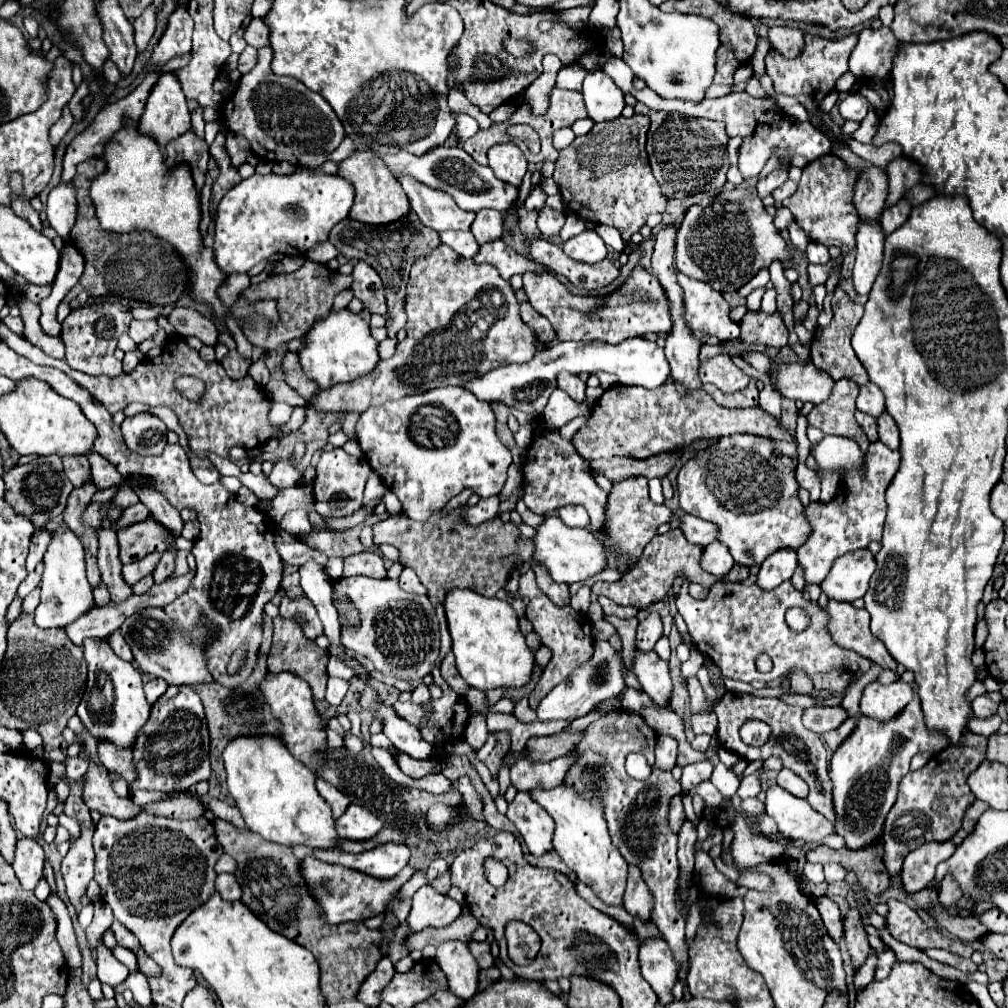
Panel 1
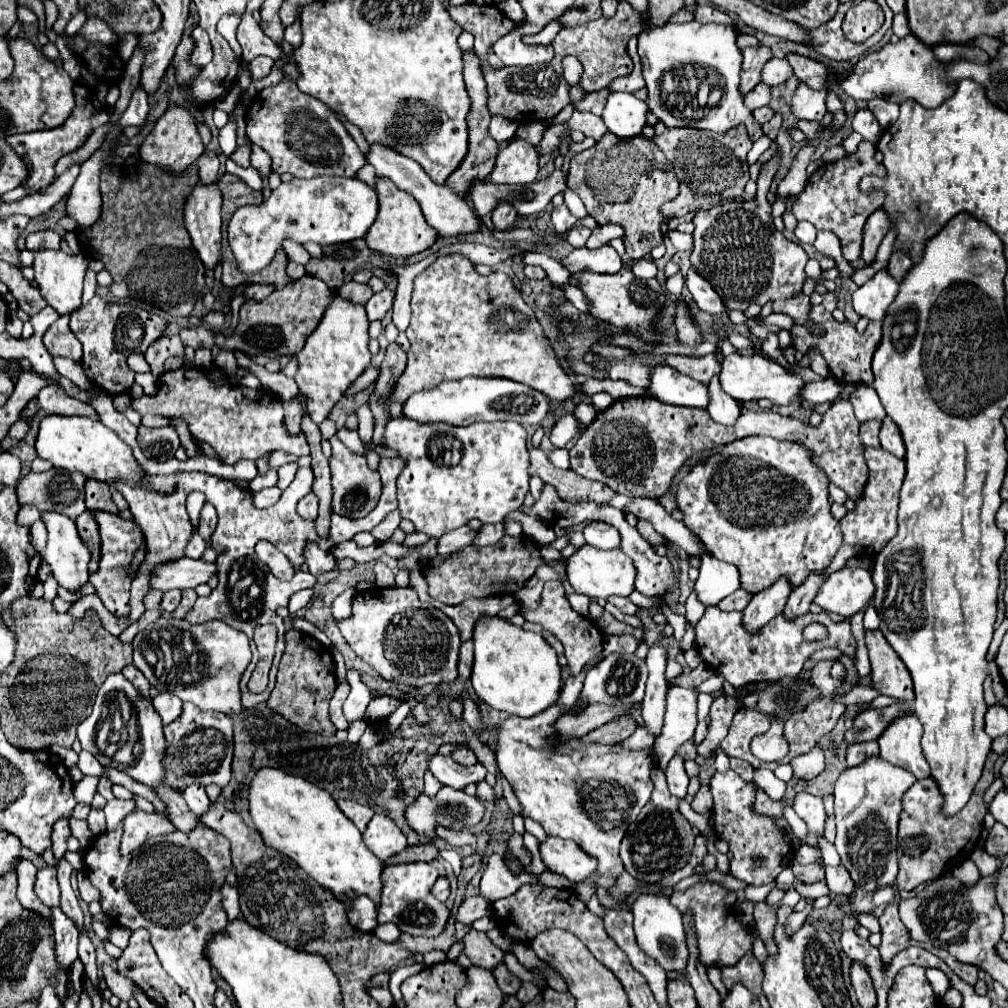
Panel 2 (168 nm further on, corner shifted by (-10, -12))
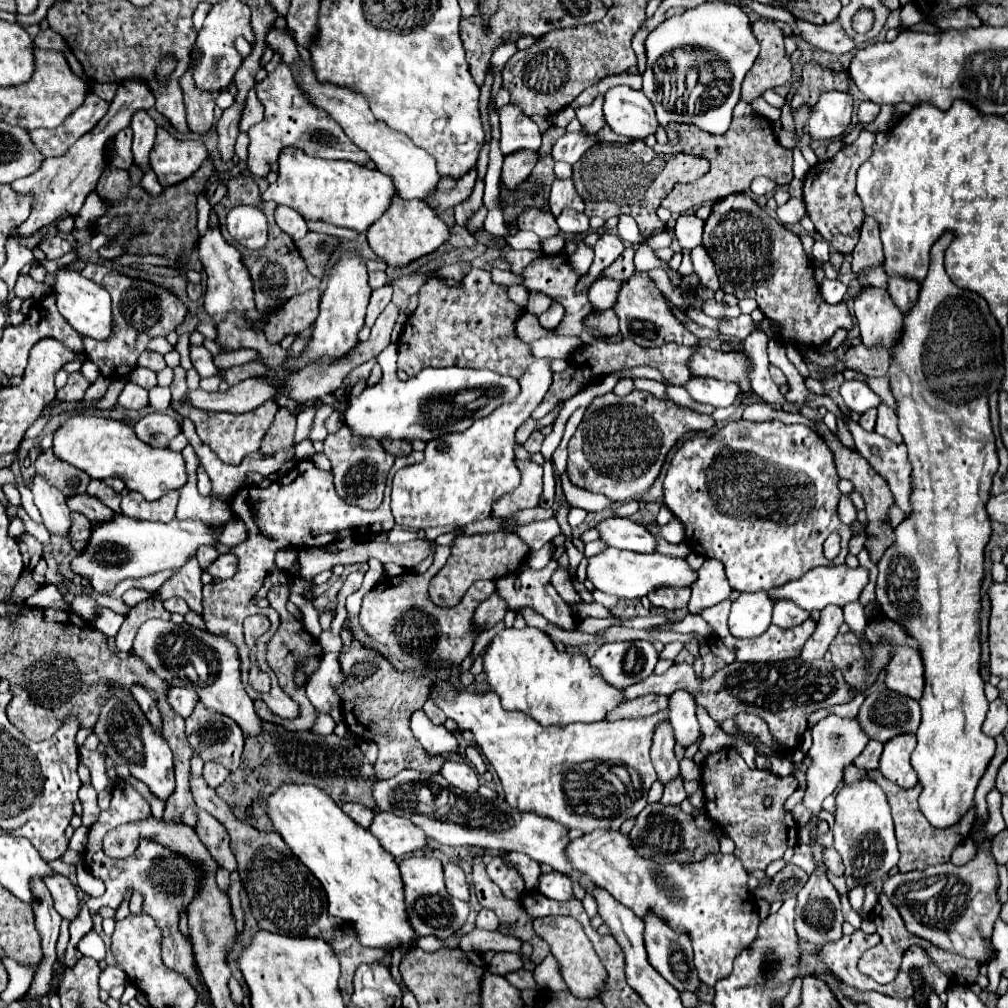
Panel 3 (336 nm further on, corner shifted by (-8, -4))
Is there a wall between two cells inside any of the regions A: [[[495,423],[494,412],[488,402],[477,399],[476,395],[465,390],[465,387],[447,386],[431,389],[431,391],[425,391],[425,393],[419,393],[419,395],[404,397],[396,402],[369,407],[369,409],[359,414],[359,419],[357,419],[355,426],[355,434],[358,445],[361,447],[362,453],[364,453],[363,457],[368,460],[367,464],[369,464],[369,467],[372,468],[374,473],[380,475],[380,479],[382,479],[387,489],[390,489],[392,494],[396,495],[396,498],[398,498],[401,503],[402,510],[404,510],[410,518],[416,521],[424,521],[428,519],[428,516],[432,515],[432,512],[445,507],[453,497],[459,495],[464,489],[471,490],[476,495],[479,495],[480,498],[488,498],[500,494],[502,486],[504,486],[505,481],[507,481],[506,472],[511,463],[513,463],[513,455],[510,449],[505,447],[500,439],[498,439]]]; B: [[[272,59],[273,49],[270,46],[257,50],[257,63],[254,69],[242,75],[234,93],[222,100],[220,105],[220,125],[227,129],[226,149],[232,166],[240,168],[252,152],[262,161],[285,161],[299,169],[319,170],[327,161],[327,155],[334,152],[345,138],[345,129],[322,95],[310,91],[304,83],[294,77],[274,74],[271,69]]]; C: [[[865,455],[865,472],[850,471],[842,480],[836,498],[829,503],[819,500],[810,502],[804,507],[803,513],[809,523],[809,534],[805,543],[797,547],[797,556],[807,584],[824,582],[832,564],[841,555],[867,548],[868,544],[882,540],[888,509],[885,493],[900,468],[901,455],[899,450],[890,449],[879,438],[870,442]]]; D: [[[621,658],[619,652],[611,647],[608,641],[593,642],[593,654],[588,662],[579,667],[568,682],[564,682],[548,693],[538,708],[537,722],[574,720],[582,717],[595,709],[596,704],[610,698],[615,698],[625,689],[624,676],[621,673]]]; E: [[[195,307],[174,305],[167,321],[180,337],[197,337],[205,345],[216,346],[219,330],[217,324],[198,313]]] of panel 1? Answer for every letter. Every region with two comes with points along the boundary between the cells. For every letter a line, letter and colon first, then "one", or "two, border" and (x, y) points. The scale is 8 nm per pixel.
A: one
B: two, border (227, 132), (243, 136), (247, 140), (251, 151)
C: one
D: one
E: one

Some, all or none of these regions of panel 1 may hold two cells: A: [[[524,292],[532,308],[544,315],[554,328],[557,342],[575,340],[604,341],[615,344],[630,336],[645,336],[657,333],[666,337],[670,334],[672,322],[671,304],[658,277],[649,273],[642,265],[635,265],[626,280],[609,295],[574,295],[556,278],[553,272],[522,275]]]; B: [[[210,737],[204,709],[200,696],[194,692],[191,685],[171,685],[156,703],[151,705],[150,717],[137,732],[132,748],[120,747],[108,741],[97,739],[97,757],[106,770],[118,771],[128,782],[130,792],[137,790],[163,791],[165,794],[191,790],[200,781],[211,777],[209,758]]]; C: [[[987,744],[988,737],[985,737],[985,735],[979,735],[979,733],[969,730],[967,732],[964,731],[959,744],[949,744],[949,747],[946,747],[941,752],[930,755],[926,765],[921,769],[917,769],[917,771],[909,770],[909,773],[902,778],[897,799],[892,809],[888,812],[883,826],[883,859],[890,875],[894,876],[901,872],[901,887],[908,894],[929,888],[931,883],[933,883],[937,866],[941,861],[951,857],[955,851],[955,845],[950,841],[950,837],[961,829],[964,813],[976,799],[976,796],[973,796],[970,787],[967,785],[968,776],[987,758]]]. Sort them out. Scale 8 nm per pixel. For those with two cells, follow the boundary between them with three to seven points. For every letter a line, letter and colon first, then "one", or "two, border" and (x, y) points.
A: one
B: two, border (131, 748), (133, 778), (128, 782)
C: two, border (949, 840), (928, 840), (923, 842), (905, 857), (902, 862), (901, 871)

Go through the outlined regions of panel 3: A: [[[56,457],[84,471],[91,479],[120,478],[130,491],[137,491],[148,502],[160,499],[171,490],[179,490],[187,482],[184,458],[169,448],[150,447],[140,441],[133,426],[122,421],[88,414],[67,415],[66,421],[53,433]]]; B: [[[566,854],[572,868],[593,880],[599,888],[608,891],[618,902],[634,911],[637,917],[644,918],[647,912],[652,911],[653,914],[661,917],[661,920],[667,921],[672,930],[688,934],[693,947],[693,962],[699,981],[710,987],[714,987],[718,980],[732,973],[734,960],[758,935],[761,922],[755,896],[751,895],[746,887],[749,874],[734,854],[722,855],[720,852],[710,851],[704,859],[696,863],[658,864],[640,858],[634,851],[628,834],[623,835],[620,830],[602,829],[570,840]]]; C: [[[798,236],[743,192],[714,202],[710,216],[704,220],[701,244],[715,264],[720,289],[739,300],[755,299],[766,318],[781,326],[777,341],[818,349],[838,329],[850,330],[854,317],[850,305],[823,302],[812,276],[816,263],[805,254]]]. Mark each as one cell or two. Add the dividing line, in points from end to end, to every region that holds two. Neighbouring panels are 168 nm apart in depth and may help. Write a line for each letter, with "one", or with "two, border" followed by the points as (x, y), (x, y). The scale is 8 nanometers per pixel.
A: one
B: one
C: one

